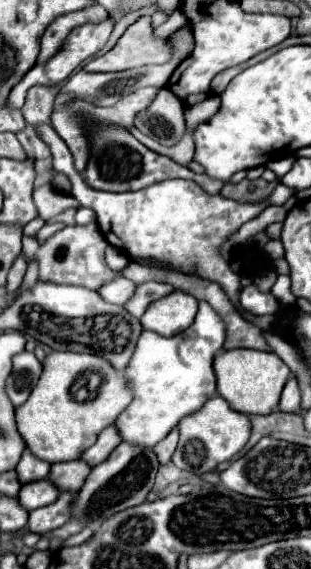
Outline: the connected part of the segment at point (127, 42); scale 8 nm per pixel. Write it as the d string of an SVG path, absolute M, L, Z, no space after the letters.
M139 18L107 54L93 58L83 69L87 72L119 72L137 66L165 63L171 52L169 40L155 40L151 32L151 18Z

